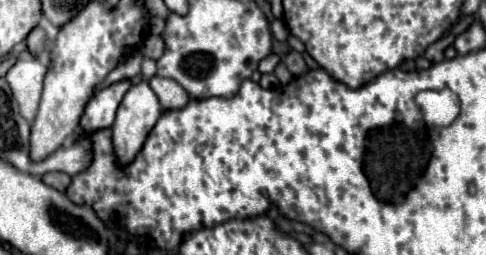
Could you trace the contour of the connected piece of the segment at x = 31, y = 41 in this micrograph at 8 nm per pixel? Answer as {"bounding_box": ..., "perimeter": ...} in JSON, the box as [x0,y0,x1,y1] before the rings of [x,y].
{"bounding_box":[26,27,44,55],"perimeter":[[[36,27],[36,29],[28,35],[26,47],[28,47],[28,51],[30,51],[32,55],[40,55],[40,53],[44,51],[44,31],[42,31],[40,27]]]}

